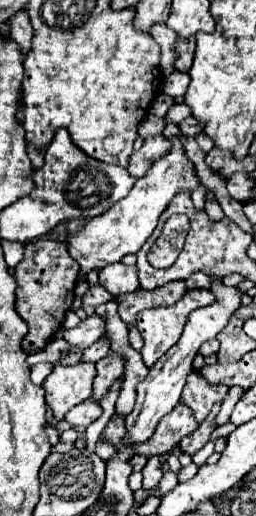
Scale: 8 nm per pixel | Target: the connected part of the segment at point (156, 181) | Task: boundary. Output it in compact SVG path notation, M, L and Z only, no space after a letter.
M170 139L174 143L172 151L156 161L156 165L152 165L152 169L148 169L148 173L134 183L134 187L122 201L116 201L116 205L112 205L112 209L108 209L104 217L92 217L76 233L68 235L68 253L80 265L78 281L86 279L90 271L102 271L106 265L120 263L124 255L136 253L156 229L158 217L168 207L168 201L172 201L172 197L180 193L180 189L194 189L200 185L194 165L184 155L180 139Z

